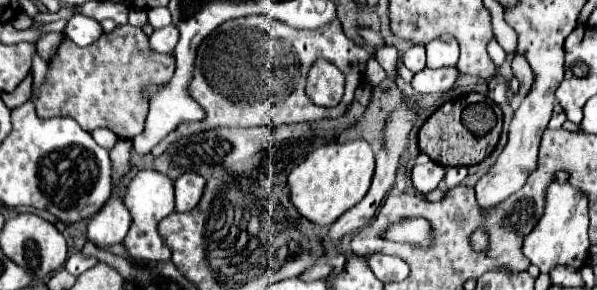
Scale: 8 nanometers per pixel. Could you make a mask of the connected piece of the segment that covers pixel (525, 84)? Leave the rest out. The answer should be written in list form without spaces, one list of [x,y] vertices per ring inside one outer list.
[[[516,54],[514,62],[512,62],[512,70],[514,70],[514,76],[518,78],[520,82],[520,96],[524,98],[530,90],[532,90],[532,84],[534,84],[534,70],[530,68],[530,64]]]

